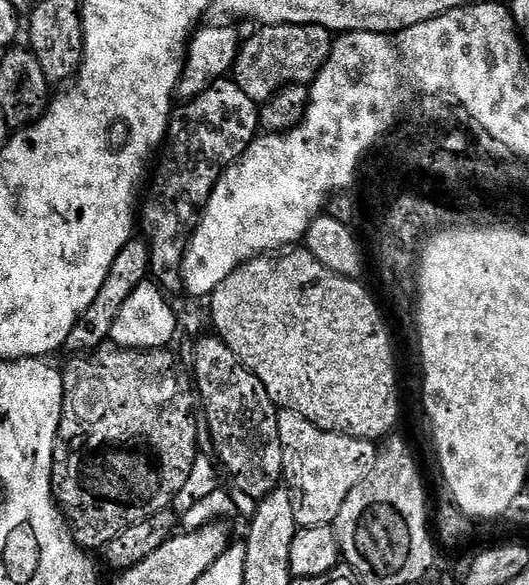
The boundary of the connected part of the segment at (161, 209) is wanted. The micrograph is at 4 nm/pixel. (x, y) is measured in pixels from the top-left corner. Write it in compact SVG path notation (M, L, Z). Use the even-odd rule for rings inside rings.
M214 79L209 82L209 86L203 90L202 93L198 93L196 97L192 98L188 102L189 105L185 109L185 114L181 117L181 122L174 124L172 128L170 128L167 134L167 141L169 145L169 150L165 153L165 158L161 161L161 170L157 173L157 193L158 197L154 199L153 202L150 203L149 206L144 206L143 212L140 214L139 221L145 224L145 234L143 234L144 240L148 242L149 247L149 259L154 270L157 269L161 273L169 273L172 269L180 270L182 268L185 252L189 247L189 240L193 235L194 229L197 228L198 223L201 221L201 215L205 212L205 205L209 202L209 197L213 194L213 188L217 185L217 181L220 177L225 174L225 170L229 168L229 166L235 164L236 161L239 160L245 153L245 149L250 145L254 139L258 136L259 133L259 123L260 123L260 113L261 110L259 105L253 102L251 99L247 97L246 92L239 87L233 79Z

